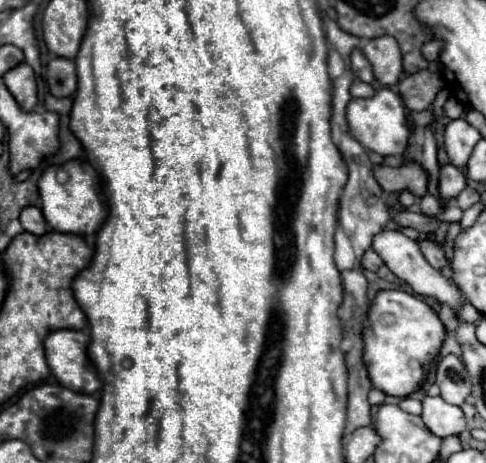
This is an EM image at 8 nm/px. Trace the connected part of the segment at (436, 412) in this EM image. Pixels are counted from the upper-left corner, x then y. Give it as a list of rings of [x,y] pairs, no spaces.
[[[424,397],[422,399],[422,421],[426,427],[438,435],[460,435],[466,429],[466,419],[460,407],[446,403],[442,397]]]

